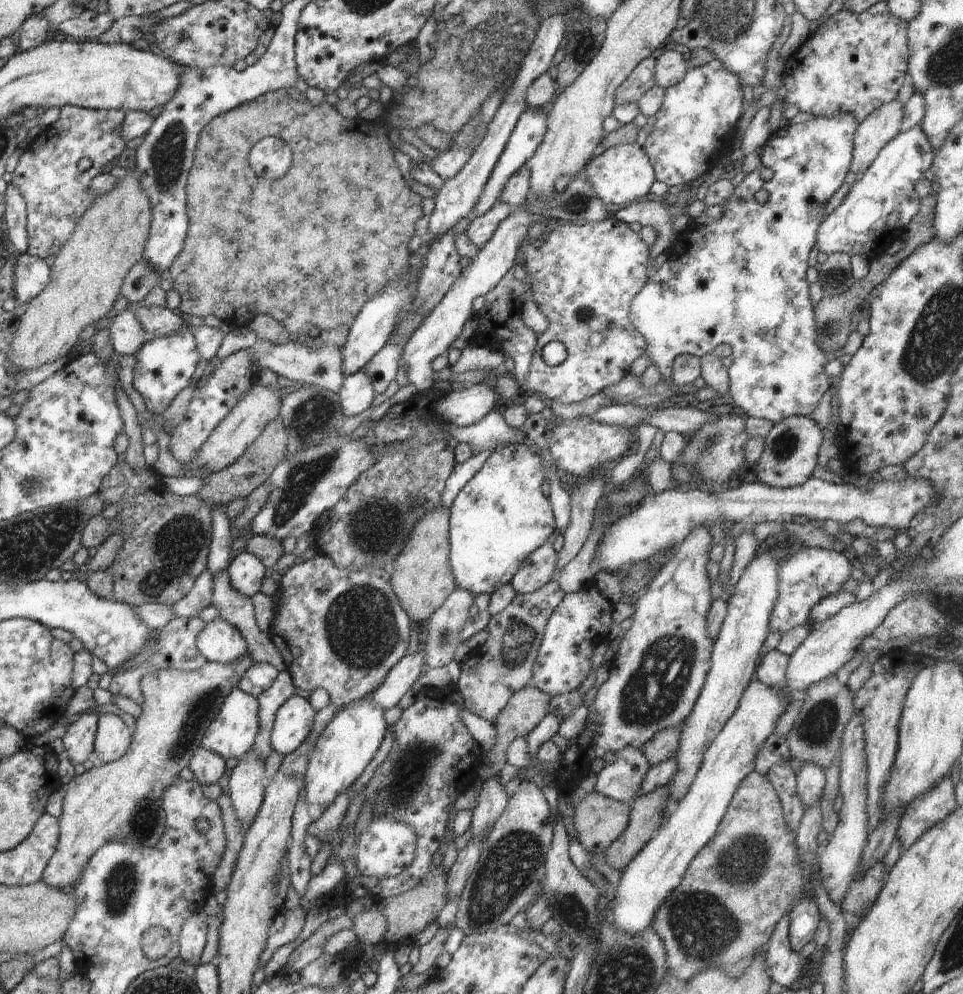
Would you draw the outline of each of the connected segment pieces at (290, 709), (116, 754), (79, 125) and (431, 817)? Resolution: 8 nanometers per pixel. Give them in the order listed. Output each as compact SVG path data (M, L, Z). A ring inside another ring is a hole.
M292 695L275 714L271 732L271 747L282 756L292 754L308 738L315 724L317 711L310 705L308 695Z
M113 713L99 714L93 758L108 764L122 758L132 742L132 728Z
M66 105L59 108L58 120L44 129L35 139L33 139L23 154L20 162L13 171L12 184L22 193L25 200L27 212L27 253L40 257L48 258L58 254L65 242L76 230L80 217L100 198L91 189L91 182L94 177L102 174L102 168L110 161L118 159L124 148L126 140L122 136L121 126L125 117L123 110L104 110L104 109L85 109ZM82 158L88 158L92 165L87 170L80 170L78 162Z
M451 688L443 690L422 689L415 694L415 702L409 708L403 710L401 717L390 728L392 734L394 734L392 749L385 761L374 771L374 776L371 777L372 780L368 782L366 792L364 792L365 801L374 800L374 803L372 803L374 819L390 818L404 823L416 833L416 850L410 866L398 876L381 879L363 877L362 875L351 878L349 875L345 875L333 889L317 898L316 906L327 909L328 912L338 906L345 907L356 899L353 894L358 886L366 887L376 898L395 897L414 888L426 876L430 865L432 865L434 853L437 852L445 836L450 814L449 807L468 786L479 778L478 771L484 764L483 753L479 744L472 738L465 722L461 719L464 700L458 694L454 697L455 694L455 689Z

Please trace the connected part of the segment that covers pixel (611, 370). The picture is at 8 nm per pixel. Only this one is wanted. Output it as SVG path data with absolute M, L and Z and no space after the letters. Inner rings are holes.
M612 216L596 222L560 224L560 226L554 228L554 230L548 234L548 238L540 244L535 244L529 239L523 241L523 244L519 247L520 260L525 262L525 267L531 278L532 299L538 305L538 308L540 308L542 314L546 316L548 327L546 332L537 338L527 377L524 381L517 381L520 390L528 390L528 392L534 392L534 394L543 394L546 401L551 400L558 403L572 404L572 402L580 402L580 400L584 400L584 398L588 398L588 396L592 396L593 394L601 392L605 388L620 382L620 380L630 372L630 364L632 364L636 358L644 354L647 343L642 334L638 332L638 329L634 328L633 322L631 321L631 304L635 299L635 296L644 288L648 278L646 276L646 271L649 269L650 263L649 249L650 247L642 240L640 233L632 230L630 225L616 220ZM552 340L561 342L565 346L567 352L567 357L564 359L564 362L561 362L556 366L544 364L544 360L542 360L542 356L540 356L542 348L546 346L546 342L552 342Z

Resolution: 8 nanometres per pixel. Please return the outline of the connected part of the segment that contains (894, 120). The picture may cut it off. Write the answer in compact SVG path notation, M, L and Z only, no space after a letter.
M894 99L865 118L855 132L851 171L865 172L878 153L902 132L903 106Z

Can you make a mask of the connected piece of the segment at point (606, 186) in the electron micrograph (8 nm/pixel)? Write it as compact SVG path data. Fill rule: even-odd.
M637 143L616 145L592 156L582 168L582 174L592 185L598 198L606 206L619 209L650 195L650 187L656 181L655 170L643 147Z

